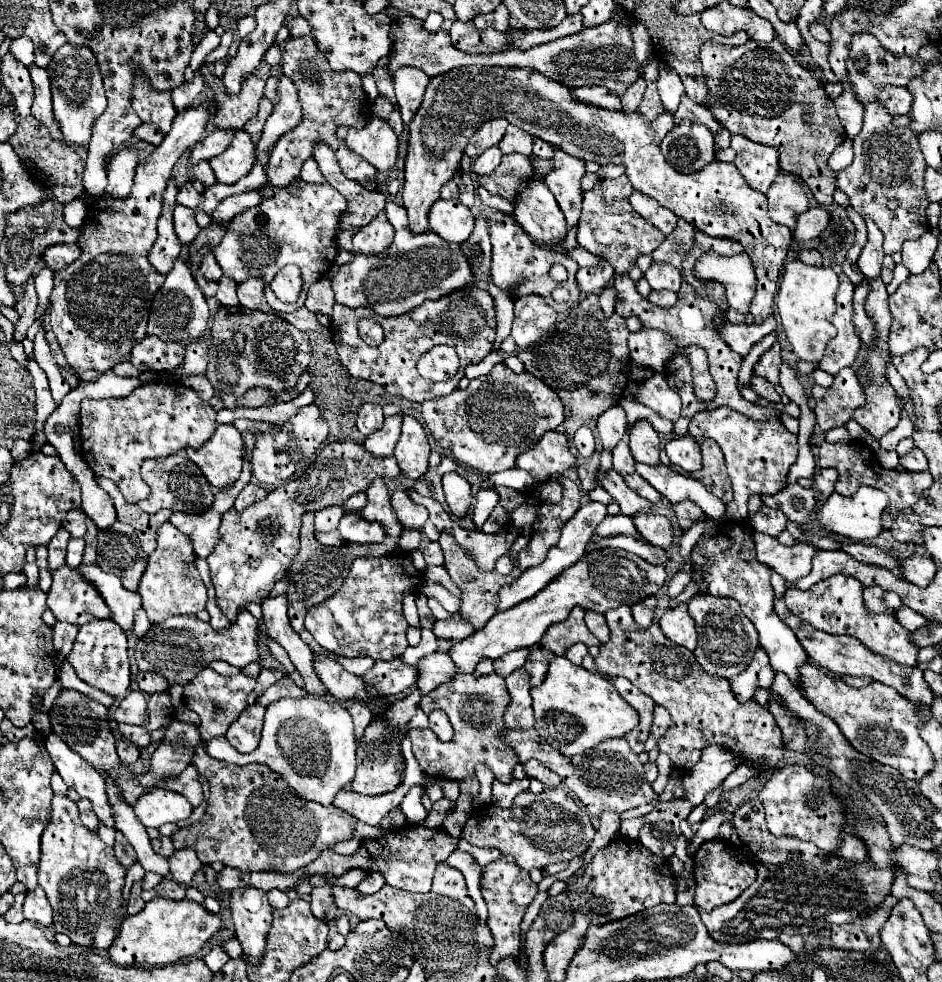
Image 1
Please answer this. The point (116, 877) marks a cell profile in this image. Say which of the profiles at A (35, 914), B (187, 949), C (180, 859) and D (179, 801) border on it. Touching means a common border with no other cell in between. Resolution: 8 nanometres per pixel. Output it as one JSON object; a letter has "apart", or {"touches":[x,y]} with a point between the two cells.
{"A":{"touches":[49,902]},"B":{"touches":[113,941]},"C":"apart","D":"apart"}

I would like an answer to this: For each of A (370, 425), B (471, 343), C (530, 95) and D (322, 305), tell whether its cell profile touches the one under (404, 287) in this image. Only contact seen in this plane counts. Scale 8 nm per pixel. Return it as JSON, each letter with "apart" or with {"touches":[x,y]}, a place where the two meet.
{"A":"apart","B":{"touches":[405,313]},"C":{"touches":[408,224]},"D":{"touches":[332,291]}}

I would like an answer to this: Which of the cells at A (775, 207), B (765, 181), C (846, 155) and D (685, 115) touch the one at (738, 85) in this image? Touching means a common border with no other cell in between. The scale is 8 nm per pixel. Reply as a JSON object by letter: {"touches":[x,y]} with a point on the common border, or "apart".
{"A":{"touches":[788,173]},"B":{"touches":[762,144]},"C":{"touches":[830,155]},"D":{"touches":[714,115]}}

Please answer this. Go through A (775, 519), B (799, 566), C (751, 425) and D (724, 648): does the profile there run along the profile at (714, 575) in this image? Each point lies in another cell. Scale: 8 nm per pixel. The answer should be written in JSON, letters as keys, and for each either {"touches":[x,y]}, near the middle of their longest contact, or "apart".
{"A":{"touches":[749,525]},"B":{"touches":[755,553]},"C":{"touches":[735,521]},"D":{"touches":[741,610]}}

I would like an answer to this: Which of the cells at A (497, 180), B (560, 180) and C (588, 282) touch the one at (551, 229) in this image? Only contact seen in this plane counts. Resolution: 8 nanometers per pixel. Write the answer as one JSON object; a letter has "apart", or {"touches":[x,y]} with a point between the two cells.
{"A":{"touches":[523,187]},"B":{"touches":[556,202]},"C":"apart"}

